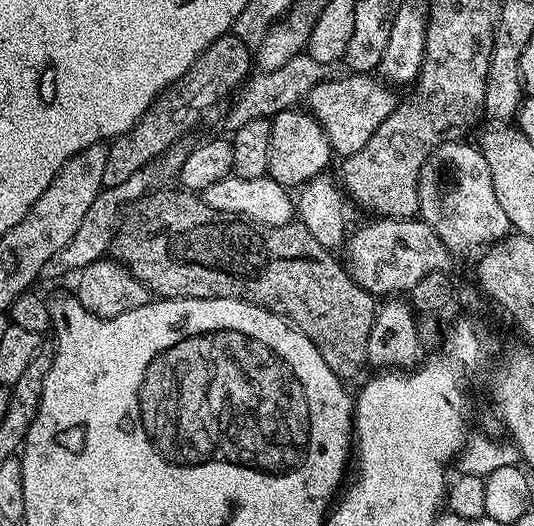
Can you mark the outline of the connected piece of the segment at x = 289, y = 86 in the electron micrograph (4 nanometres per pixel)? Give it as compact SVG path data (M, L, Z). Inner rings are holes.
M306 53L293 57L281 65L281 69L272 71L259 71L254 74L238 92L239 97L231 107L227 115L228 132L234 133L245 125L245 121L257 121L258 119L271 119L277 113L290 111L298 101L306 100L308 93L317 85L327 82L328 79L340 79L345 74L342 62L322 63L313 61Z

